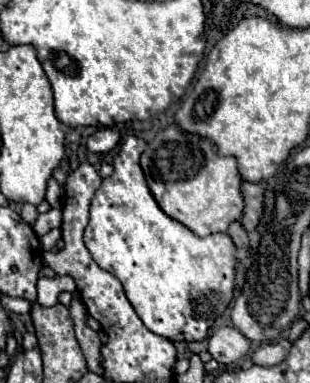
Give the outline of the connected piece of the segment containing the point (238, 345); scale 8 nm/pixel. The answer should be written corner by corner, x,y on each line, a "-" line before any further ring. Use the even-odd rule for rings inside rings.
219,327
213,331
213,335
209,337
209,353
213,355
213,359
221,365
227,363
235,363
241,357
247,355
251,343
247,337
243,337
235,327

